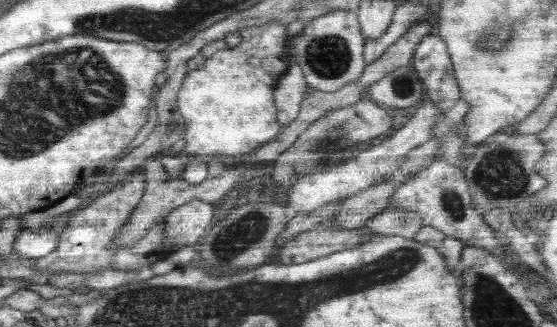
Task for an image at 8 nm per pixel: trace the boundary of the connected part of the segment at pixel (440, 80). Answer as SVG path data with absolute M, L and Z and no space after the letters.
M426 35L416 45L410 65L418 72L427 94L436 102L452 106L462 98L453 63L442 37Z

